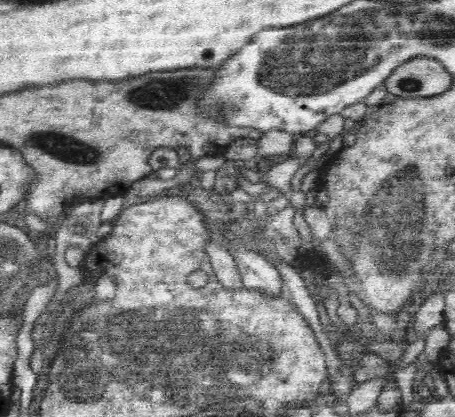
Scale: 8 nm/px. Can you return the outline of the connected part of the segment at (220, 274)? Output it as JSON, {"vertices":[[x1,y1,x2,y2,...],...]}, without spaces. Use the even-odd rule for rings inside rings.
{"vertices":[[211,241,211,245,206,246,207,257,212,263,214,276,225,289,243,289,243,280,237,269,237,262,227,250]]}

